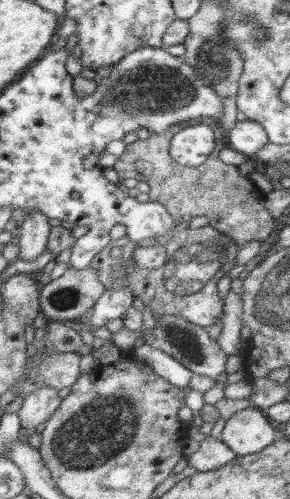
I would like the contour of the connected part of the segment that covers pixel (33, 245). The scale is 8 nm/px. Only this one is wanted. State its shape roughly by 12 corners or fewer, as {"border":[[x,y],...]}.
{"border":[[26,211],[19,234],[19,260],[31,261],[47,247],[49,218]]}

